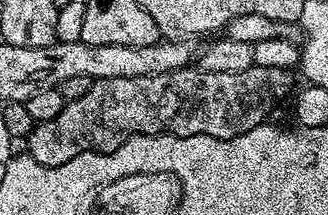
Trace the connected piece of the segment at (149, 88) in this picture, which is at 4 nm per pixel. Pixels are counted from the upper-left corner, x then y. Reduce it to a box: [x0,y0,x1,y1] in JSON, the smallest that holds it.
[25,64,294,169]

